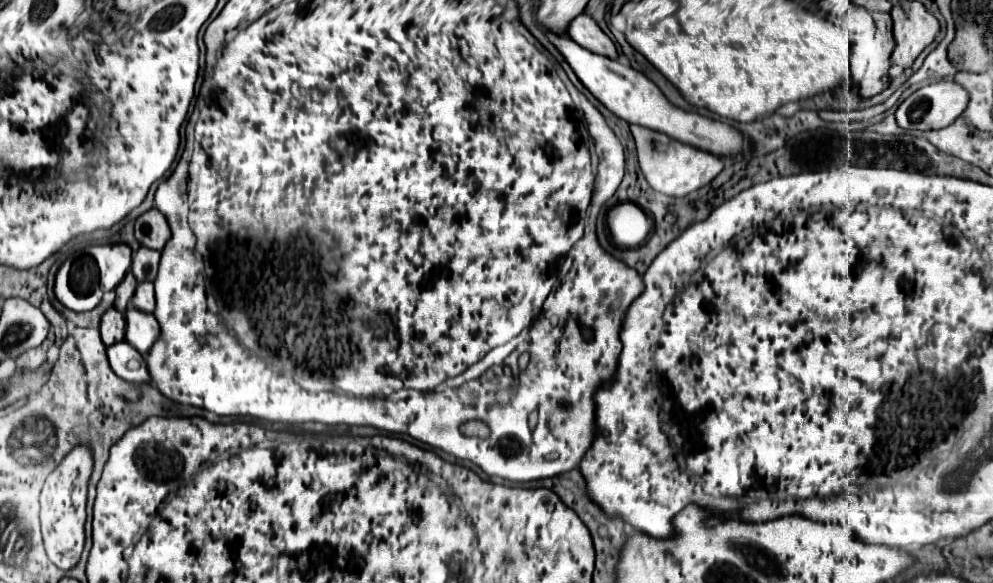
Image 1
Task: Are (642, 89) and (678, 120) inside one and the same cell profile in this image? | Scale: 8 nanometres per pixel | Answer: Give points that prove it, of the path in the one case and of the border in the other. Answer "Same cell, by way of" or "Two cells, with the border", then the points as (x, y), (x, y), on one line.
Same cell, by way of (659, 109)

